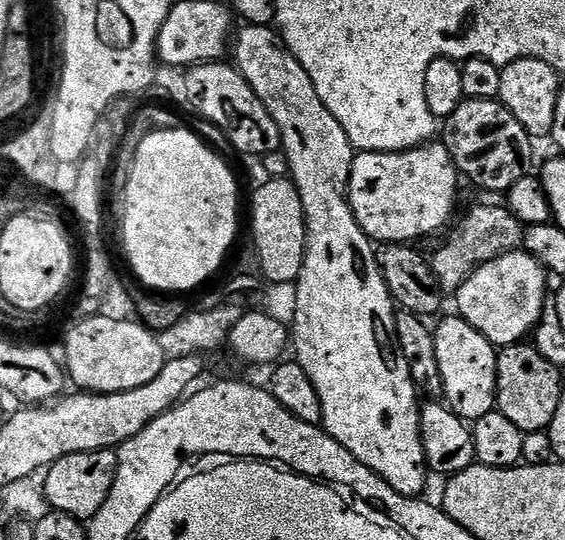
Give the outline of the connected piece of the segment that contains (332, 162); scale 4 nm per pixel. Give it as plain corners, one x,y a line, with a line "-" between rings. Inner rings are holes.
247,24
242,28
244,29
240,30
241,28
239,28
237,30
232,41
232,57
234,53
232,61
238,72
241,73
242,78
250,84
252,91
260,99
260,103
264,103
268,115
272,115
272,119
276,119
276,127
280,127
281,152
286,155
288,177
289,180
294,182
296,191
300,195
300,203
306,220
306,254
296,282
298,294
294,297
292,353
294,349
295,354
293,353
293,356
296,358
298,365
304,367
304,371
308,371
308,375
312,379
312,387
316,387
316,395
320,395
321,426
326,433
332,435
332,439
336,439
336,443
340,443
340,447
348,447
348,451
352,451
352,455
356,455
356,459
360,459
360,463
364,463
364,467
376,471
376,475
380,475
380,479
384,479
384,483
388,483
388,487
392,487
392,491
400,491
400,495
405,497
422,497
426,489
428,466
424,443
422,442
422,432
420,431
420,415
422,414
420,400
418,401
420,393
410,374
409,365
405,362
400,343
397,342
396,304
394,298
390,296
390,291
385,285
384,279
381,277
380,267
377,265
375,257
375,246
360,227
360,223
356,223
356,215
350,206
348,186
356,150
351,145
348,135
344,135
344,127
340,127
340,123
336,123
336,115
332,115
332,111
328,111
328,107
324,107
324,99
320,99
320,95
316,95
316,87
312,87
312,79
308,79
308,71
304,71
304,67
300,67
300,63
286,50
286,45
277,32
265,25

